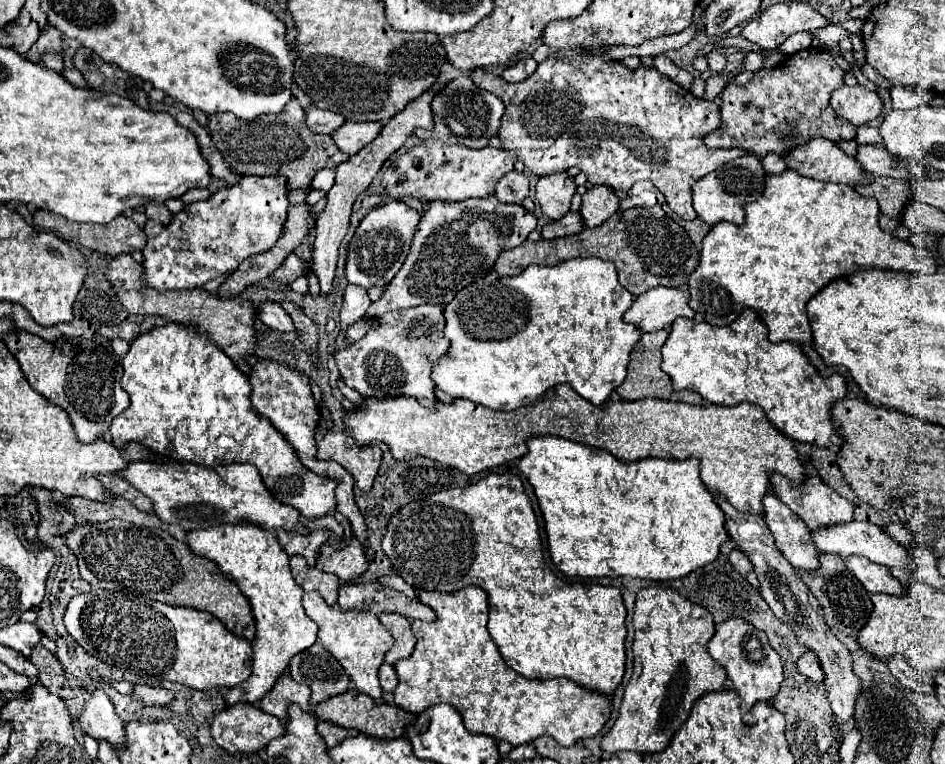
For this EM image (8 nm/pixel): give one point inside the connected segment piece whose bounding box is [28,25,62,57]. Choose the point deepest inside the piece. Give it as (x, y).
(50, 40)

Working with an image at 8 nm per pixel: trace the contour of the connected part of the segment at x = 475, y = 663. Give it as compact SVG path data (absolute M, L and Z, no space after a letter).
M466 587L456 593L420 591L418 599L430 609L434 609L438 619L434 623L412 621L412 633L416 637L414 653L408 659L400 659L396 663L396 673L400 677L400 683L394 689L394 701L398 707L402 707L408 713L420 713L430 705L448 703L460 713L470 733L484 733L494 737L496 741L506 741L512 747L532 743L536 737L542 737L542 735L552 735L560 745L568 747L568 745L574 745L578 739L594 737L602 731L602 727L610 719L612 697L584 689L564 677L530 681L504 663L498 647L494 645L486 629L488 595L484 589Z

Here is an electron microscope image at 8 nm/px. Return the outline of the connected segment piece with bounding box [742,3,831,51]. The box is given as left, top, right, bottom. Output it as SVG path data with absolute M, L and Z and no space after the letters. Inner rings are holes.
M778 3L768 7L758 19L752 19L742 29L742 35L770 51L798 31L814 31L830 24L830 20L816 13L808 3Z

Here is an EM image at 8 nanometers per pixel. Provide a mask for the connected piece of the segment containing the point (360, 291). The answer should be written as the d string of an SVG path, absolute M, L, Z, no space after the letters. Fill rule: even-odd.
M346 285L344 289L344 305L340 309L340 335L336 337L336 351L342 351L350 347L352 343L346 339L346 329L360 321L366 315L366 309L370 307L370 299L364 287L358 285Z

